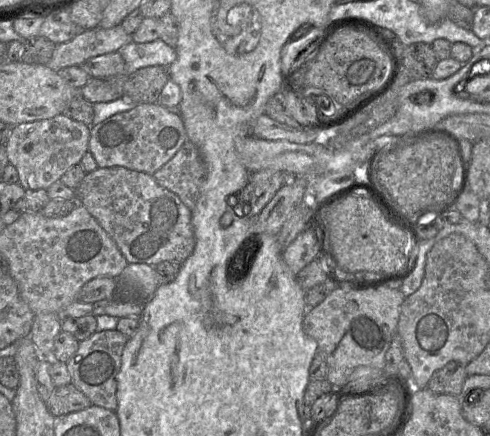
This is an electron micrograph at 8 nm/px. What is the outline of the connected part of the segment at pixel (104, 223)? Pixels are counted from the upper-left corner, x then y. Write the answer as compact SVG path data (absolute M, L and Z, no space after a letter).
M122 166L98 167L86 173L85 177L75 189L76 201L97 220L99 225L114 240L118 249L129 264L143 263L156 266L162 261L176 261L182 263L193 252L195 235L192 226L192 212L179 197L160 186L153 175Z

